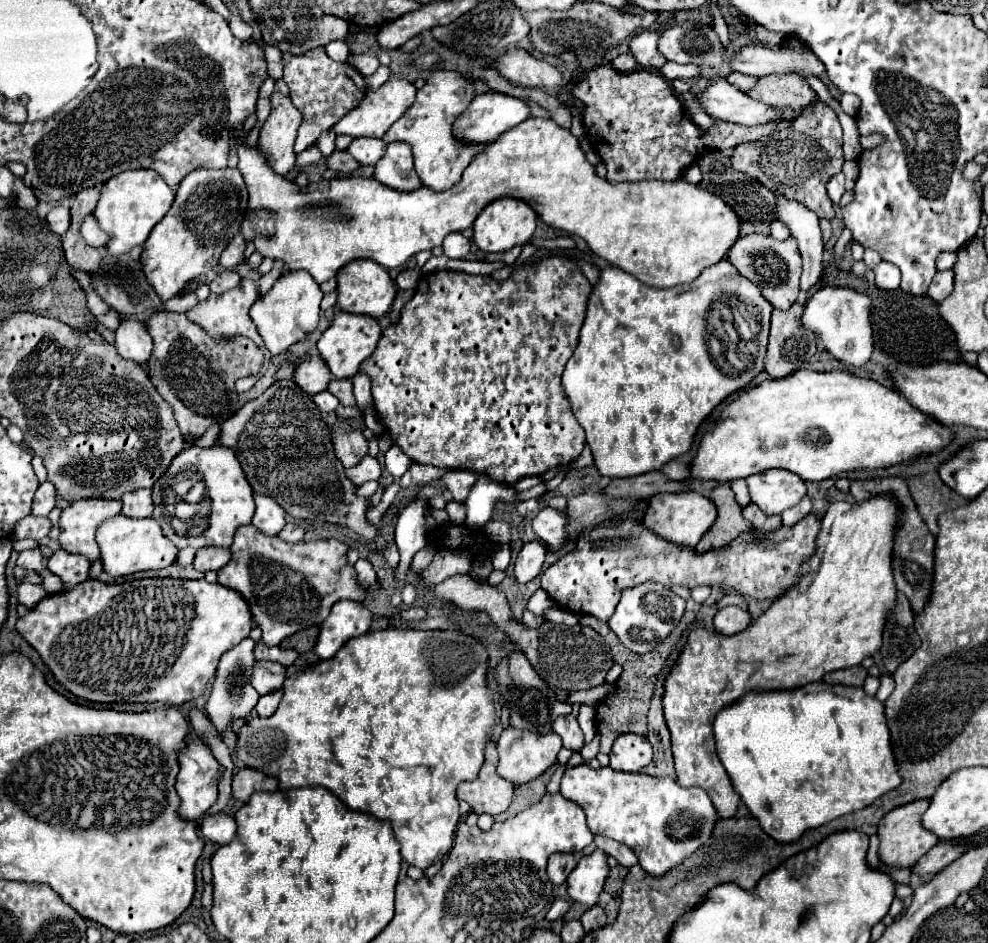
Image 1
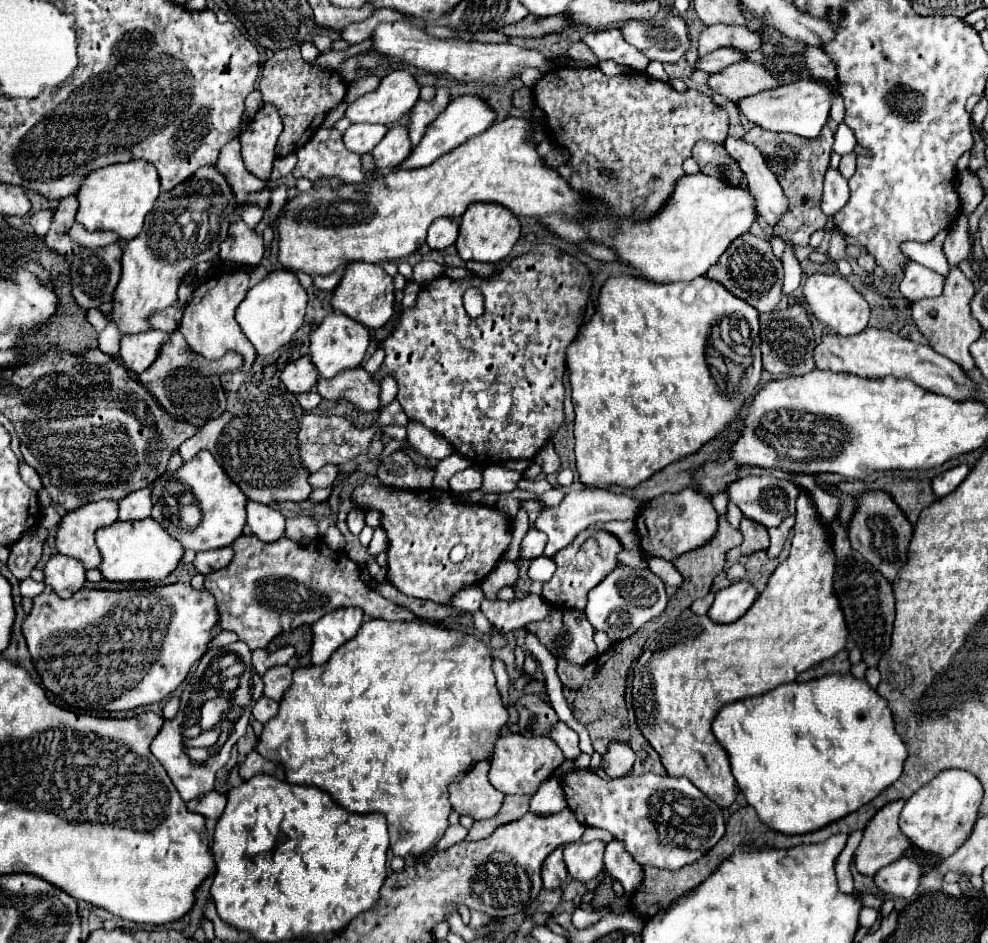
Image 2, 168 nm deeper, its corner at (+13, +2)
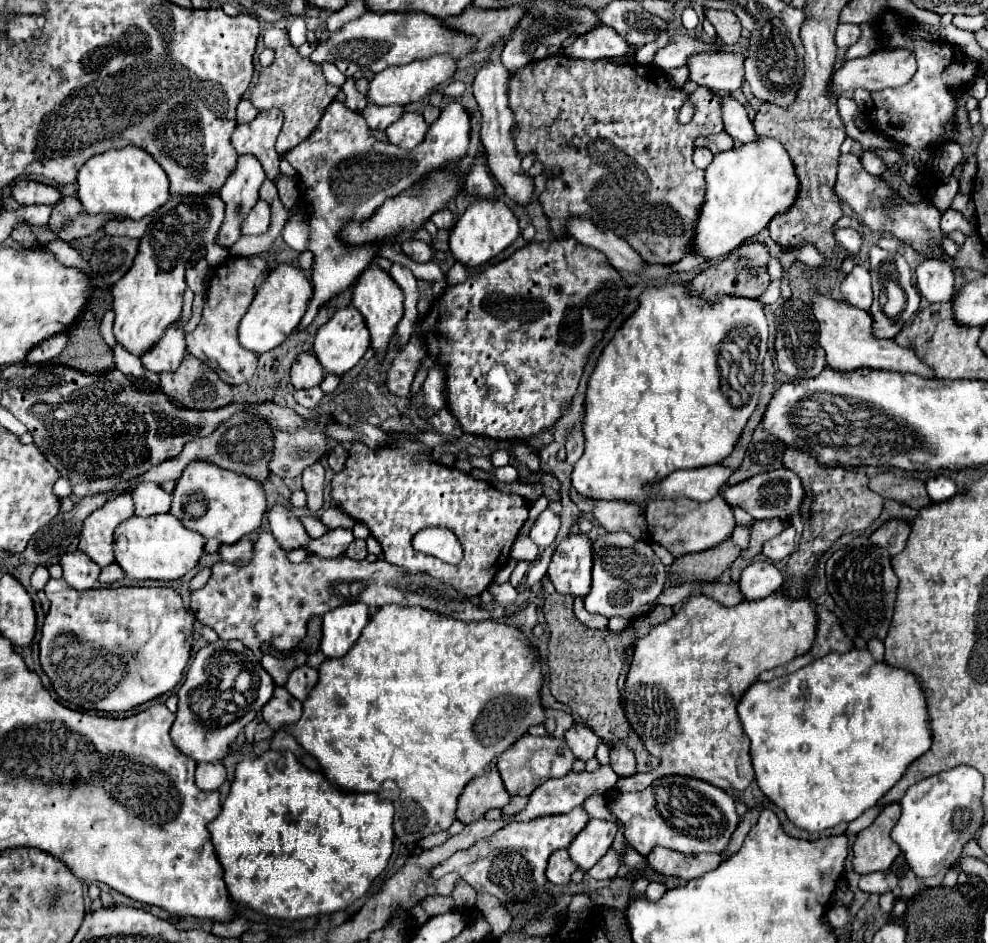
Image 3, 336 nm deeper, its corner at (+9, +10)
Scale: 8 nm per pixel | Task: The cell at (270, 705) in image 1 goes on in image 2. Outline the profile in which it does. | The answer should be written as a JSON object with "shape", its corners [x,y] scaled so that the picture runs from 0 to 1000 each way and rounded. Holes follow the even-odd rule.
{"shape":[[[263,740],[257,751],[255,751],[255,759],[263,766],[263,768],[269,768],[273,761],[277,761],[281,757],[281,744],[279,742],[273,742],[273,740]]]}

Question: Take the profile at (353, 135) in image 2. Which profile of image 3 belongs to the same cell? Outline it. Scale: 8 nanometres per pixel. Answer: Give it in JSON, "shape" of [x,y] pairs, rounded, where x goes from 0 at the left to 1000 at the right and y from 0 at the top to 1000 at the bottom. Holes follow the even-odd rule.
{"shape":[[[370,112],[366,123],[370,125],[370,131],[374,138],[391,138],[397,129],[401,129],[407,123],[409,115],[405,112]]]}

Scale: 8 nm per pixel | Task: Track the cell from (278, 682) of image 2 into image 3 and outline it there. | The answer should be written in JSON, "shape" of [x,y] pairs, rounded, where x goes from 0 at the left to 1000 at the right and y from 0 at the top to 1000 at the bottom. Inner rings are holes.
{"shape":[[[302,706],[294,713],[287,730],[298,738],[302,740],[304,744],[312,738],[314,730],[322,723],[322,710],[314,708],[314,706]]]}

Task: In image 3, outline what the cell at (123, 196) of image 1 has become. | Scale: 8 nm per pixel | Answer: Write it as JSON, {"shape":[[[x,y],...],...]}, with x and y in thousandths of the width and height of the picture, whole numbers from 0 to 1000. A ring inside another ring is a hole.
{"shape":[[[138,155],[99,163],[99,168],[89,170],[79,182],[79,210],[91,229],[113,227],[142,233],[158,225],[170,212],[170,208],[168,182],[148,159]]]}

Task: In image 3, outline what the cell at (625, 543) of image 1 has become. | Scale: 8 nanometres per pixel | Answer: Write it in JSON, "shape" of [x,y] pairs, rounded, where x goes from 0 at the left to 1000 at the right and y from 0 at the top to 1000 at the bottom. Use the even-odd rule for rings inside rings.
{"shape":[[[593,566],[573,568],[555,600],[555,613],[561,619],[563,628],[577,632],[593,632],[597,628],[599,615],[601,583]]]}

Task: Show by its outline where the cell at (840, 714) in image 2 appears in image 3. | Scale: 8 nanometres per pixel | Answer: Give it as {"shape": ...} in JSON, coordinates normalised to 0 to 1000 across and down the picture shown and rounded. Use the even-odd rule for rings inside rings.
{"shape":[[[862,689],[860,694],[838,694],[836,698],[824,700],[820,706],[810,708],[808,713],[802,713],[798,717],[789,717],[779,723],[765,721],[753,734],[753,738],[747,747],[747,761],[751,766],[753,778],[759,785],[759,804],[761,804],[761,814],[763,814],[763,823],[765,823],[769,838],[773,840],[773,844],[779,850],[783,850],[789,859],[794,859],[794,863],[806,878],[812,878],[818,882],[830,882],[830,880],[842,878],[850,872],[866,870],[874,859],[883,857],[889,850],[889,846],[893,846],[909,829],[909,825],[917,819],[921,808],[925,804],[933,802],[943,789],[941,770],[939,770],[939,761],[937,761],[937,742],[929,727],[929,721],[921,713],[905,710],[905,708],[897,706],[895,702],[887,702],[879,689]]]}

